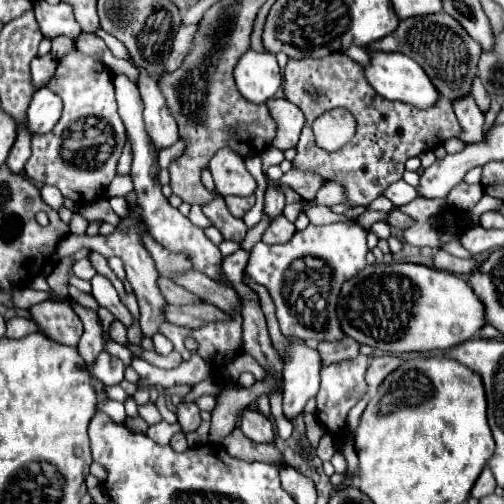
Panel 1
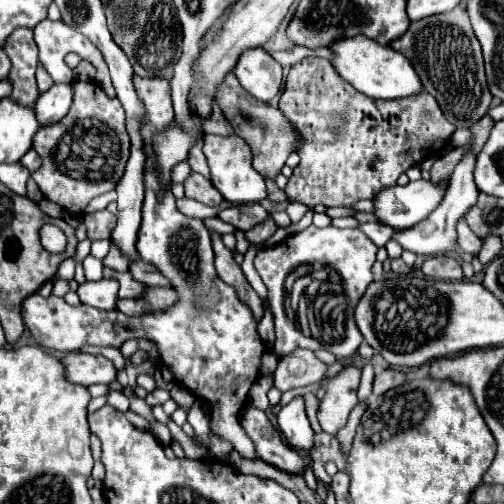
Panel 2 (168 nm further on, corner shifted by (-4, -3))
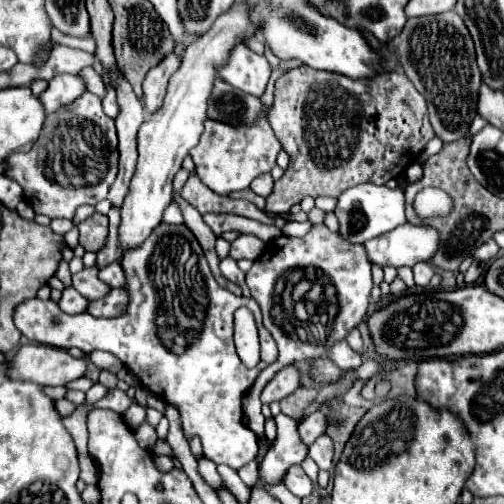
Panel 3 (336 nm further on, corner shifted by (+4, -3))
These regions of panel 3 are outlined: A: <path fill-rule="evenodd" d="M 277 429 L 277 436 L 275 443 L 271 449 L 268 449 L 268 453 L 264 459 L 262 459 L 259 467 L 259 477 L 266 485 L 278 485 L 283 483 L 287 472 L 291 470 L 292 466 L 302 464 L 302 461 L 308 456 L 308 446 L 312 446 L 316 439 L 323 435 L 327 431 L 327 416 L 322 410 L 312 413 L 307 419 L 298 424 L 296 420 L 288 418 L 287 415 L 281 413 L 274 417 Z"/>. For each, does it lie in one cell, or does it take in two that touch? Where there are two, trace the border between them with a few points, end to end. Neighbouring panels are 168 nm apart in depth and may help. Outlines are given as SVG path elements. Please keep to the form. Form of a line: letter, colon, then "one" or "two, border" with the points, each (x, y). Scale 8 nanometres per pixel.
A: two, border (299, 424), (296, 427), (296, 432), (300, 440), (307, 446)

